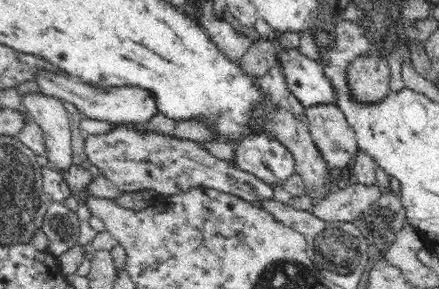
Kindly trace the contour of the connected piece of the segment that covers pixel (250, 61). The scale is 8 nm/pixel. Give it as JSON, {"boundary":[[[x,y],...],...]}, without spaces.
{"boundary":[[[260,39],[251,43],[239,64],[246,73],[256,75],[258,78],[266,75],[274,66],[278,66],[277,54],[280,48],[271,39]]]}

